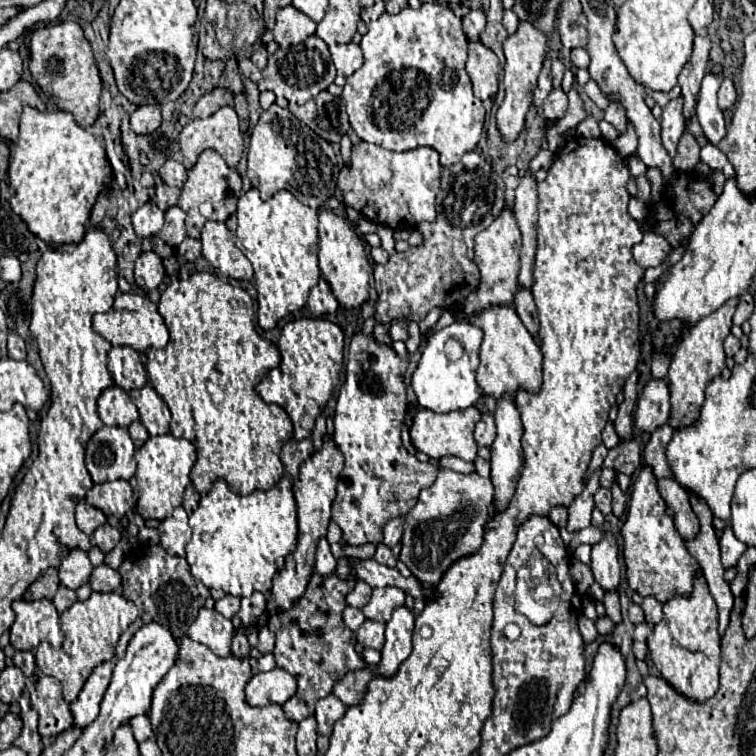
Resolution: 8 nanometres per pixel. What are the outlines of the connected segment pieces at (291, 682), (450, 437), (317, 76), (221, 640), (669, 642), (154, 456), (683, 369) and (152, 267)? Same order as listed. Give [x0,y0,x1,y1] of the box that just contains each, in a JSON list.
[[246,668,296,706],[410,406,480,462],[258,36,336,104],[186,608,234,656],[648,574,720,702],[134,434,196,520],[668,296,740,428],[134,252,164,290]]

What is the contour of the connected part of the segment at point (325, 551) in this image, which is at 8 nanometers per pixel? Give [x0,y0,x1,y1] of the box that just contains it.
[316,538,336,576]

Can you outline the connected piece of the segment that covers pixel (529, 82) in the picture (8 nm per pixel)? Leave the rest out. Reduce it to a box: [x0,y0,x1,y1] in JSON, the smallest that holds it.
[496,20,550,142]

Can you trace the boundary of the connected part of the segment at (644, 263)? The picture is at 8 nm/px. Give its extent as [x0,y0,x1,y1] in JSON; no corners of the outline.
[632,228,672,268]

